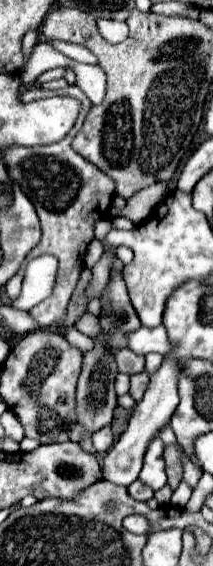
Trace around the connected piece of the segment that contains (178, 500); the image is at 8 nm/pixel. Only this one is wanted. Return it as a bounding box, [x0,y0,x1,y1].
[171,482,191,508]

